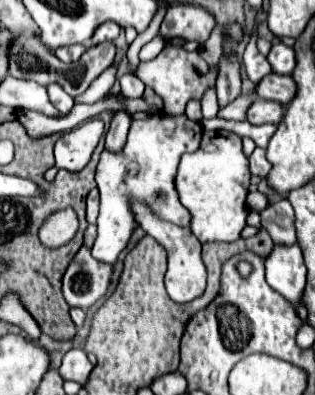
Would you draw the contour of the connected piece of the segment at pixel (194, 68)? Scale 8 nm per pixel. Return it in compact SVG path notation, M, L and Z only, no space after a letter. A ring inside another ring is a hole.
M164 47L162 53L156 59L152 59L148 63L140 63L136 75L148 87L152 87L156 91L156 95L162 97L164 111L168 115L184 115L186 103L190 99L200 101L204 97L206 89L214 89L216 87L218 65L208 65L198 53L188 53L186 49L180 49L180 47Z

